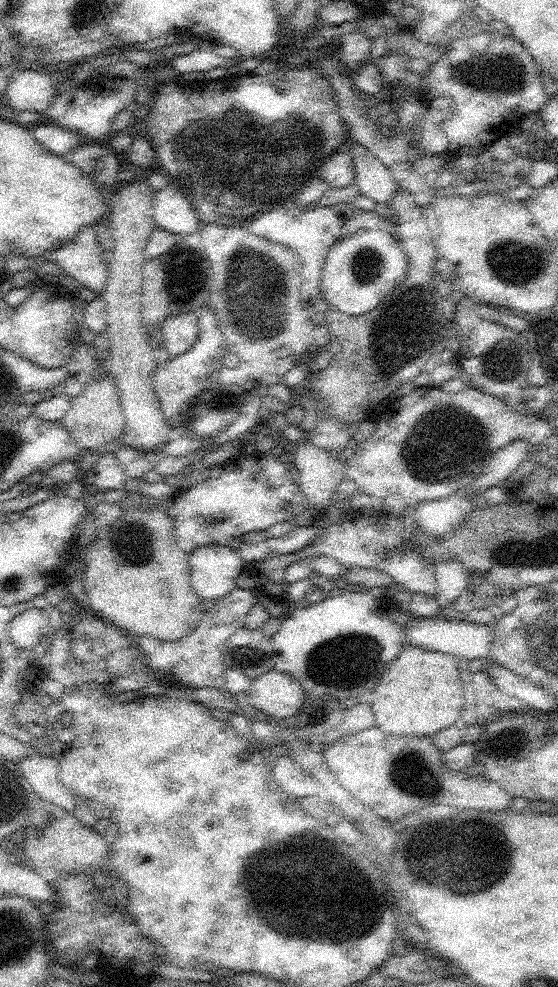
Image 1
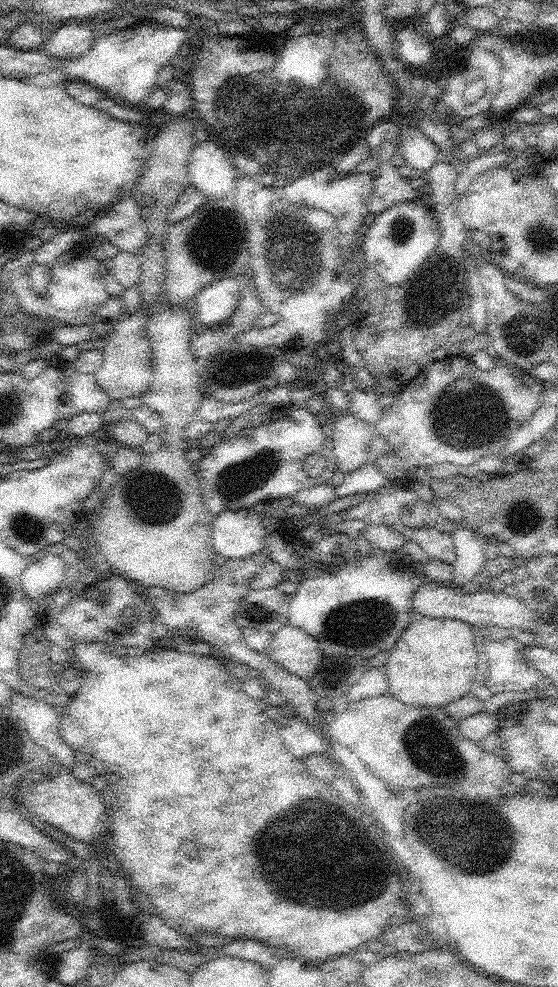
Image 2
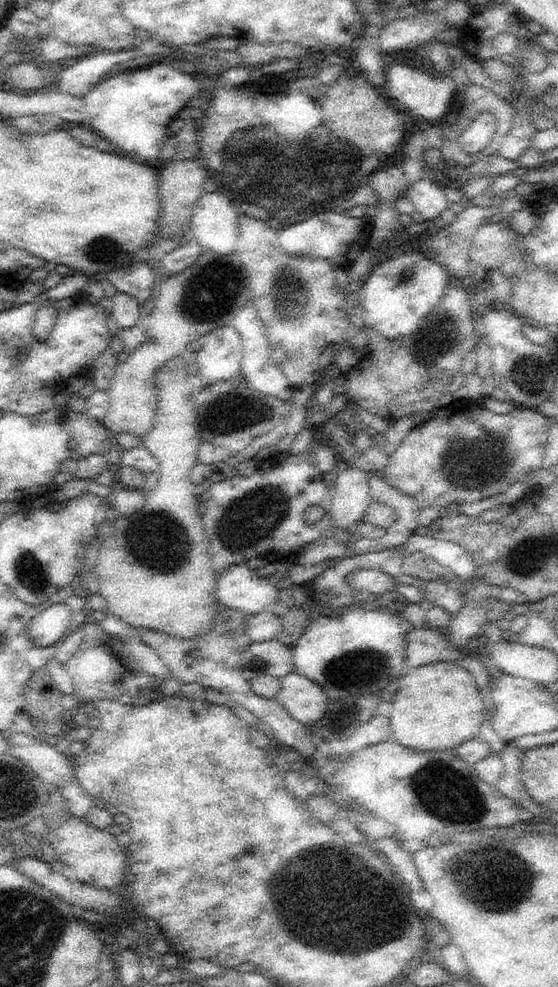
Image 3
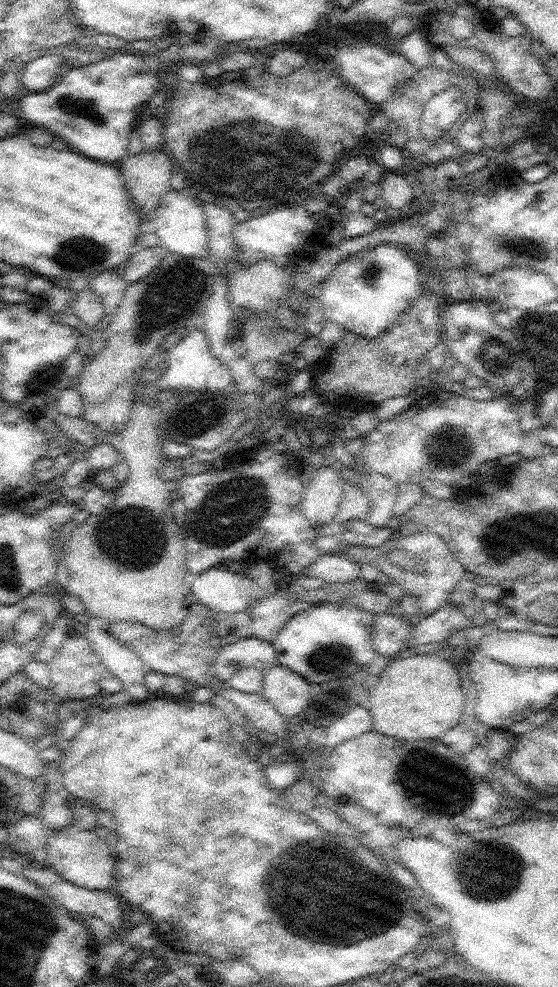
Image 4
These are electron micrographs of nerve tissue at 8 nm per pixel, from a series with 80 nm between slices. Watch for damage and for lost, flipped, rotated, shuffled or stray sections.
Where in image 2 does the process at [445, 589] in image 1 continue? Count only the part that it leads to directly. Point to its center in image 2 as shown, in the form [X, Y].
[471, 546]

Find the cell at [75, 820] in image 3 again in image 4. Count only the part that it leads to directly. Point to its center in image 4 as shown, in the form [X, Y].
[78, 856]

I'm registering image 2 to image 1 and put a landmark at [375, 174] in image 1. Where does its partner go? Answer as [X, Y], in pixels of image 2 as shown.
[412, 140]

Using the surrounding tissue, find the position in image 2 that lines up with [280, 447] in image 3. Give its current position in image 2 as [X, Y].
[283, 401]

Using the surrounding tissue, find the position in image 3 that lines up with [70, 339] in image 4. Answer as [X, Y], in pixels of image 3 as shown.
[102, 338]

